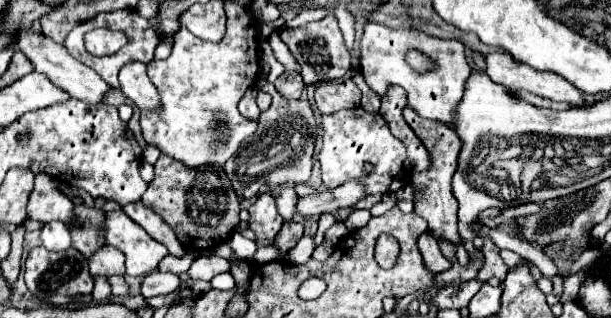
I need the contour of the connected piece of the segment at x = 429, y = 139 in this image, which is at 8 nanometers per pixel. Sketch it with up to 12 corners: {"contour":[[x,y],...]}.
{"contour":[[405,108],[403,118],[431,154],[413,174],[425,186],[415,212],[437,242],[459,248],[451,178],[459,136]]}

